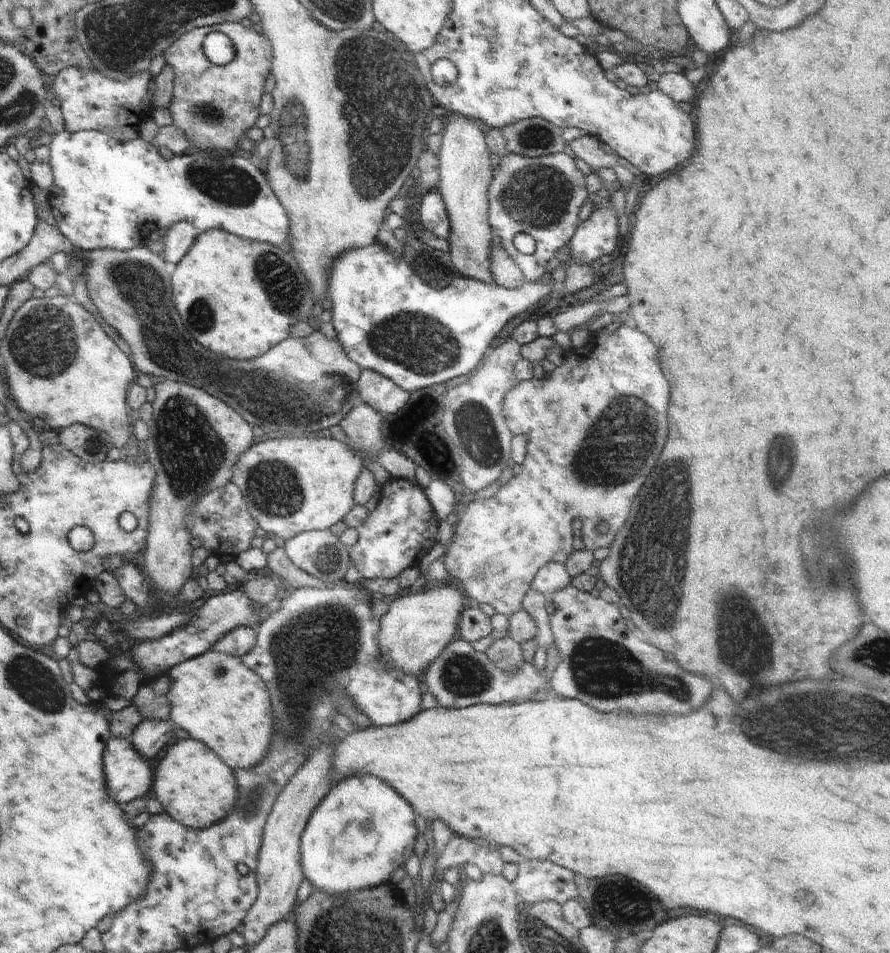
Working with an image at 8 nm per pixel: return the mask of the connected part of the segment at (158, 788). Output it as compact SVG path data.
M184 738L170 746L164 757L158 762L153 773L151 795L162 804L164 812L168 813L176 822L185 827L202 830L210 825L224 820L229 815L232 805L236 800L237 784L232 776L232 770L222 764L222 760L210 752L206 746L196 742L193 738Z

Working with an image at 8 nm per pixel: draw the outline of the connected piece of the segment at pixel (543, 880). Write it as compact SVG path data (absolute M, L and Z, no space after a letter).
M524 859L512 884L523 904L555 900L560 906L578 894L574 873L550 861Z

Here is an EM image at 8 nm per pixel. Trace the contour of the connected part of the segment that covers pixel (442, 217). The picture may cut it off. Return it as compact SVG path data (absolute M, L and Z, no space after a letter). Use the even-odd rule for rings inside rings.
M430 189L416 199L419 205L418 216L423 227L440 238L447 240L450 232L450 223L439 189Z

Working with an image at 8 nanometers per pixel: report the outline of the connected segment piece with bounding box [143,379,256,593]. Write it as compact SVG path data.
M166 379L154 384L154 387L153 416L148 422L149 437L145 440L144 460L148 460L154 469L156 483L149 496L149 536L143 554L143 568L148 578L163 591L177 593L196 570L191 561L193 534L186 524L191 507L208 491L231 482L238 456L246 452L256 439L252 433L253 426L209 392Z

